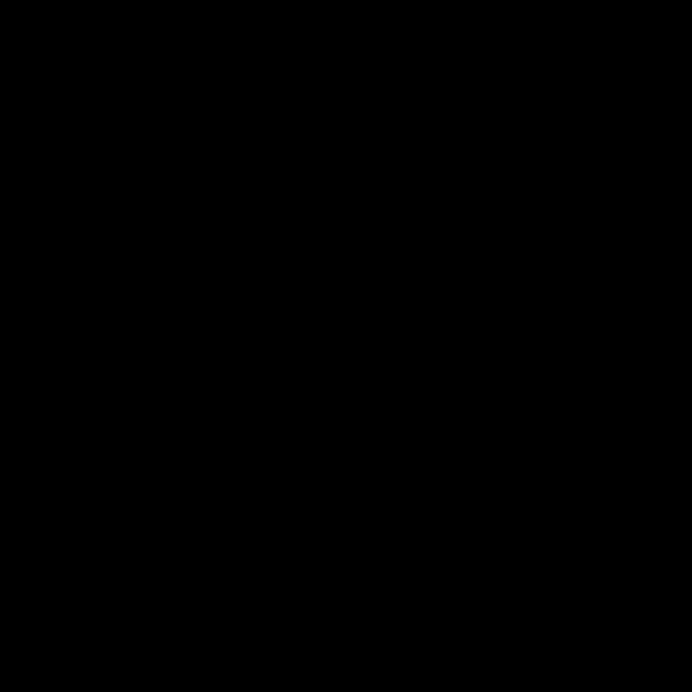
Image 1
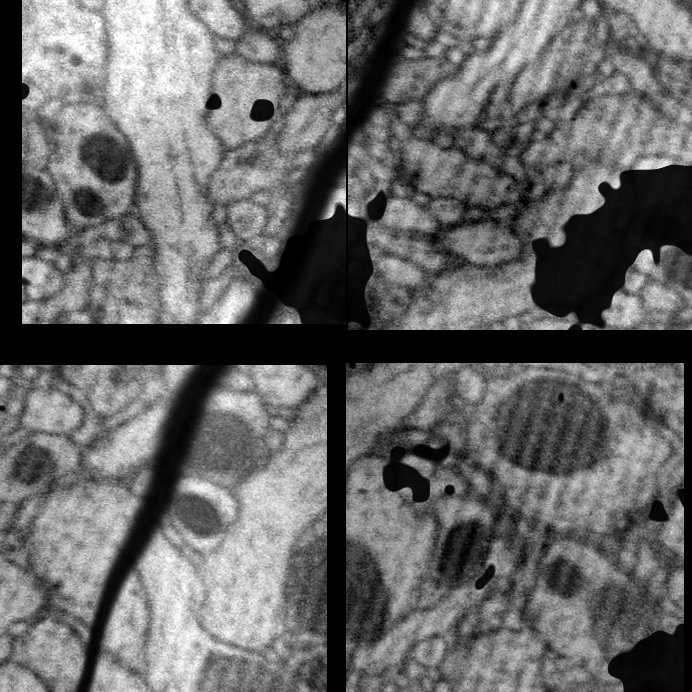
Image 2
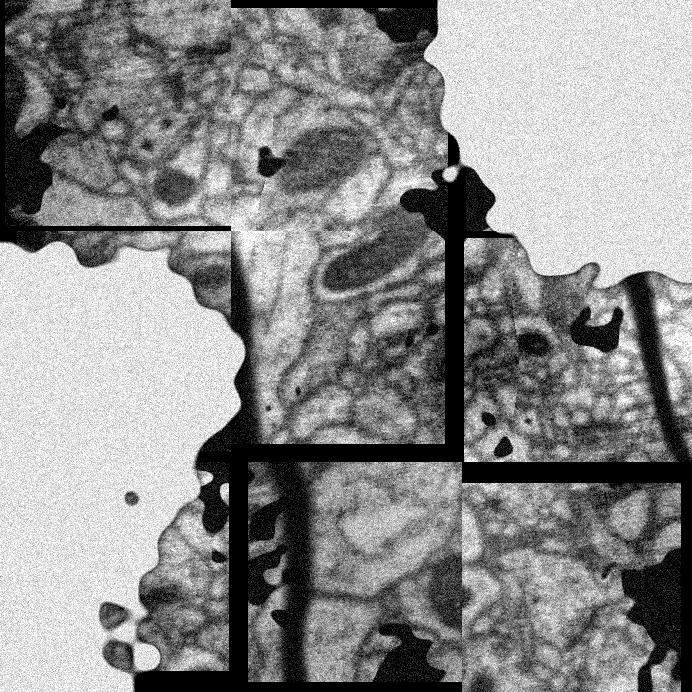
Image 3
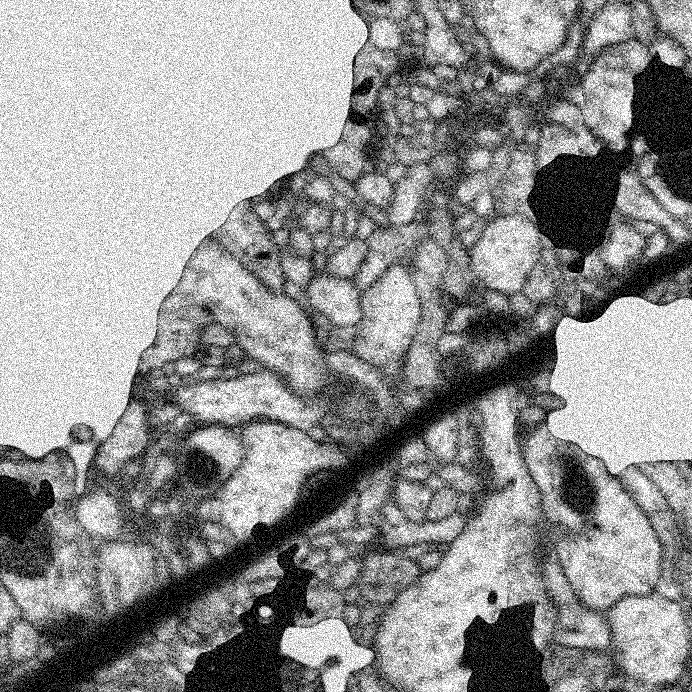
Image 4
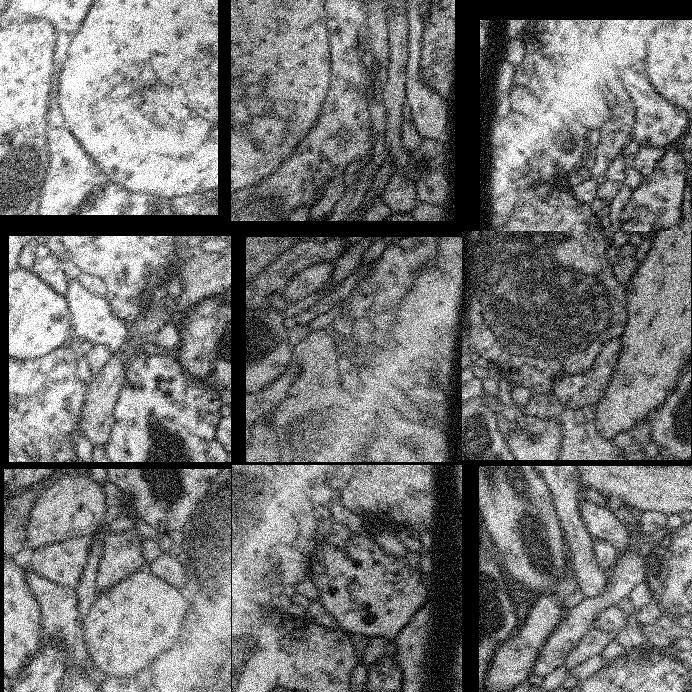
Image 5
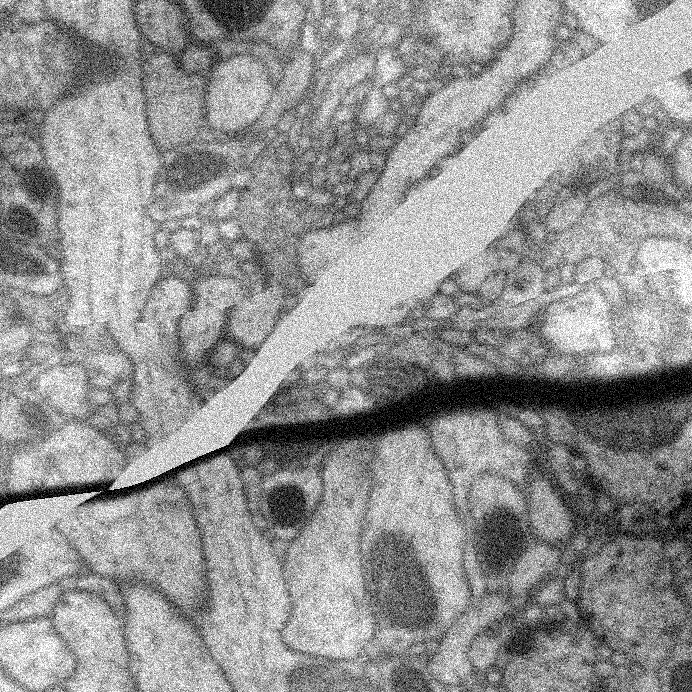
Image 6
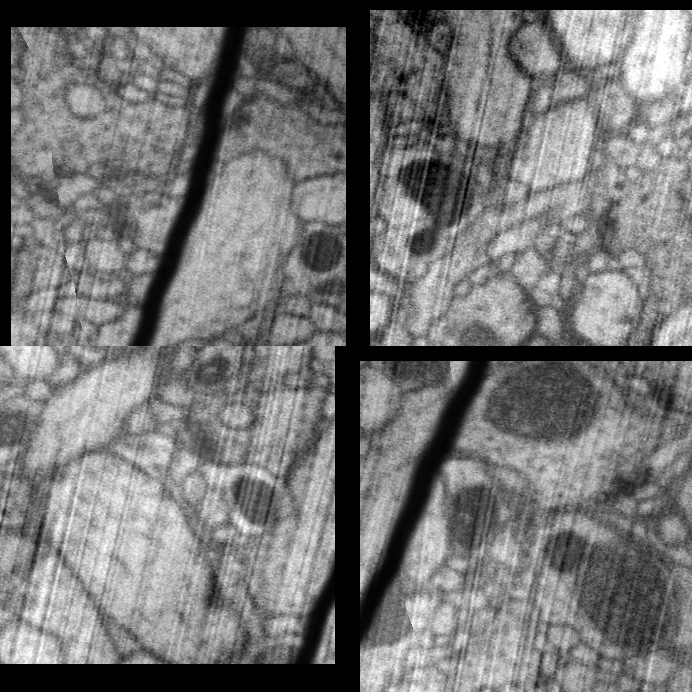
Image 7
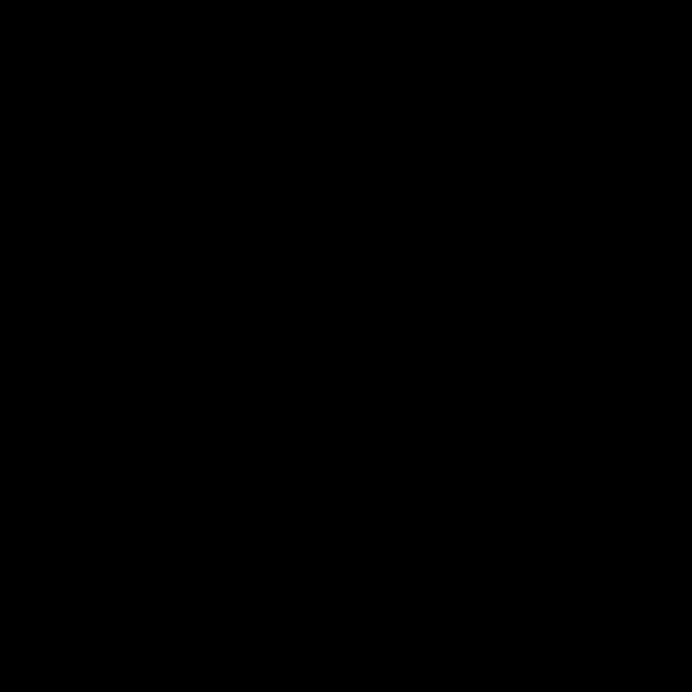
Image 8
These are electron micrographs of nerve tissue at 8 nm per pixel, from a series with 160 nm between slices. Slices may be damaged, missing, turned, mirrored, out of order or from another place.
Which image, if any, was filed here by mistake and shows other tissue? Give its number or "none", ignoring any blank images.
5

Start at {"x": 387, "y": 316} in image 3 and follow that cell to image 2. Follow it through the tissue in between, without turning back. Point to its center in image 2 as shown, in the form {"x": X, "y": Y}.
{"x": 41, "y": 280}

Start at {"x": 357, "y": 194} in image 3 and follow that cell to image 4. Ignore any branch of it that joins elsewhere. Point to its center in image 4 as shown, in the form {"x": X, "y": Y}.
{"x": 390, "y": 312}

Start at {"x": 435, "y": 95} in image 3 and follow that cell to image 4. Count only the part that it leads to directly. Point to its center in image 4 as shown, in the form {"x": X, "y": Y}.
{"x": 508, "y": 247}

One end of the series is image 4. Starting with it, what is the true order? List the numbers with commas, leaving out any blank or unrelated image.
4, 7, 2, 6, 3

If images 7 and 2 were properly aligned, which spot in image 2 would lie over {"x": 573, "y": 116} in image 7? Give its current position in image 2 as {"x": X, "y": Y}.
{"x": 246, "y": 82}

